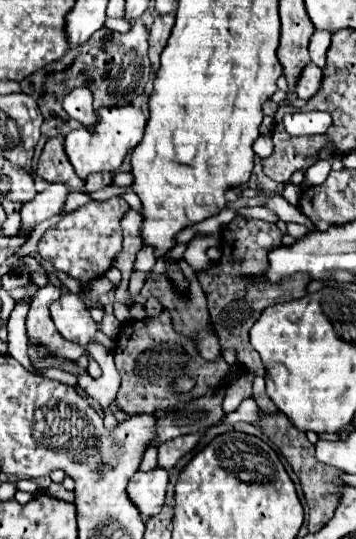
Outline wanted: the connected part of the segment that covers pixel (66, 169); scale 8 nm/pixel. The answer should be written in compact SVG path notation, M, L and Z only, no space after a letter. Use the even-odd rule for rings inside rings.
M53 137L45 143L43 153L39 157L39 169L37 175L47 183L61 183L69 187L71 191L81 189L85 181L73 173L73 167L69 165L69 159L65 157L65 139Z

